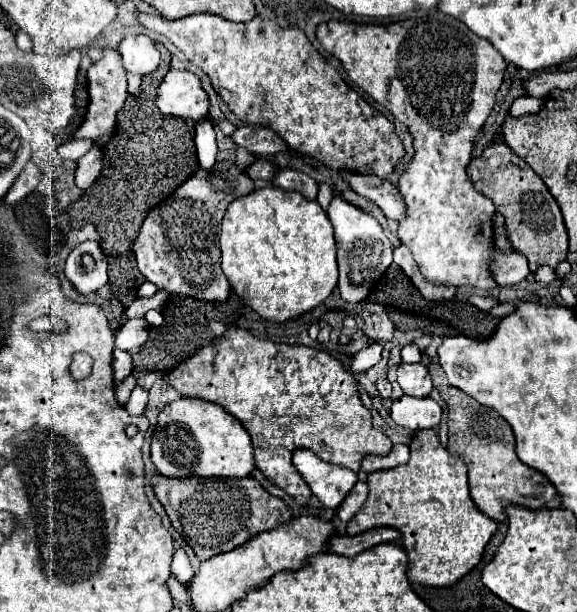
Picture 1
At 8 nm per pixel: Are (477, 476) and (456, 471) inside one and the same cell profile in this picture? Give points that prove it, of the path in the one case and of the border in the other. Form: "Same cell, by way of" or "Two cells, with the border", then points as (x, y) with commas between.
Two cells, with the border (447, 448), (450, 455), (460, 457), (467, 465), (472, 501), (476, 503), (478, 509), (482, 510), (482, 513), (497, 521), (499, 526)

